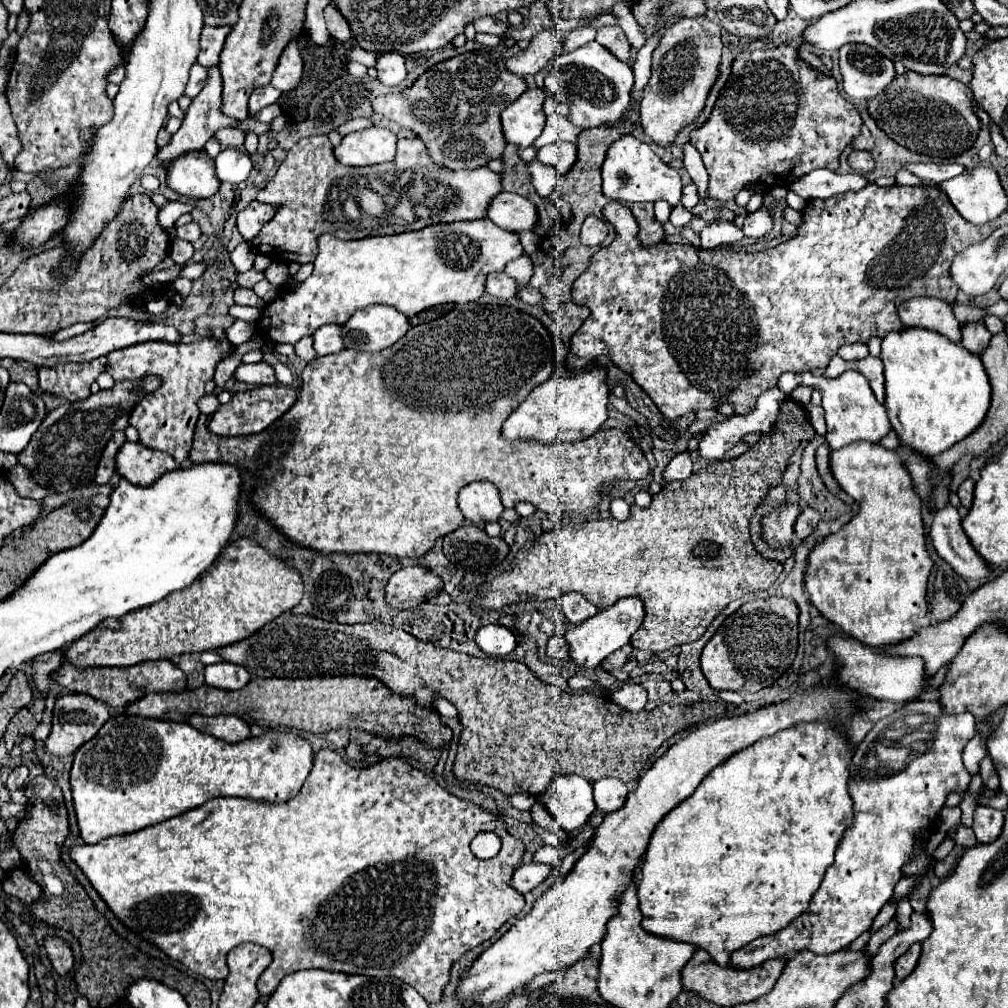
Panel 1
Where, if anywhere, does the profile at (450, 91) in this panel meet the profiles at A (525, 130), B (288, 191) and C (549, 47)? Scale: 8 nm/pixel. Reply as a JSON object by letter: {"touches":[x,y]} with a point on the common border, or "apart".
{"A":{"touches":[503,110]},"B":{"touches":[444,165]},"C":{"touches":[510,71]}}

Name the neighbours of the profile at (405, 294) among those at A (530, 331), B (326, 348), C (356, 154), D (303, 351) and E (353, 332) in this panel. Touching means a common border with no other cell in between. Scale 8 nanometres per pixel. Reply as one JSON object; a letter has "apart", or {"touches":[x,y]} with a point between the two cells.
{"A":{"touches":[464,303]},"B":{"touches":[325,324]},"C":"apart","D":{"touches":[301,338]},"E":{"touches":[372,305]}}

